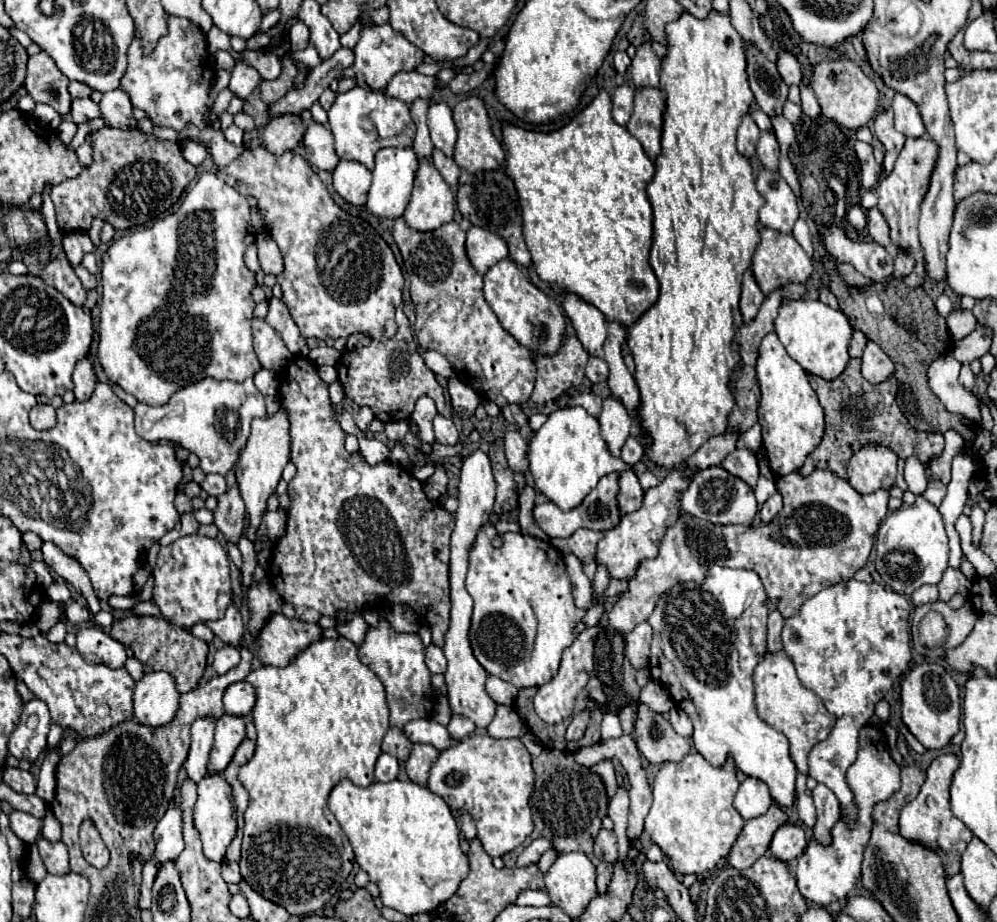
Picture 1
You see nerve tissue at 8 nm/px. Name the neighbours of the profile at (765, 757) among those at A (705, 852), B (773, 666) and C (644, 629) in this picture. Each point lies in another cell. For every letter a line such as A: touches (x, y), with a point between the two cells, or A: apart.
A: touches (717, 765)
B: touches (764, 720)
C: touches (652, 627)

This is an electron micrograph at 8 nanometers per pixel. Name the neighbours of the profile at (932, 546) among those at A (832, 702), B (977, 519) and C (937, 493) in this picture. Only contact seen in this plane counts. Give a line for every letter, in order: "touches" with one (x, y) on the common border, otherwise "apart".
A: touches (896, 591)
B: apart
C: touches (929, 501)

